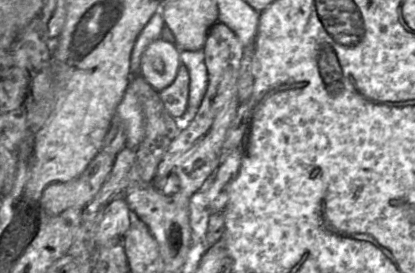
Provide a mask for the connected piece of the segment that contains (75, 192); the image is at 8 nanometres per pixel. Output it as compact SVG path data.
M100 150L79 177L48 185L41 199L45 211L58 215L71 207L84 209L103 186L114 160L115 155Z

